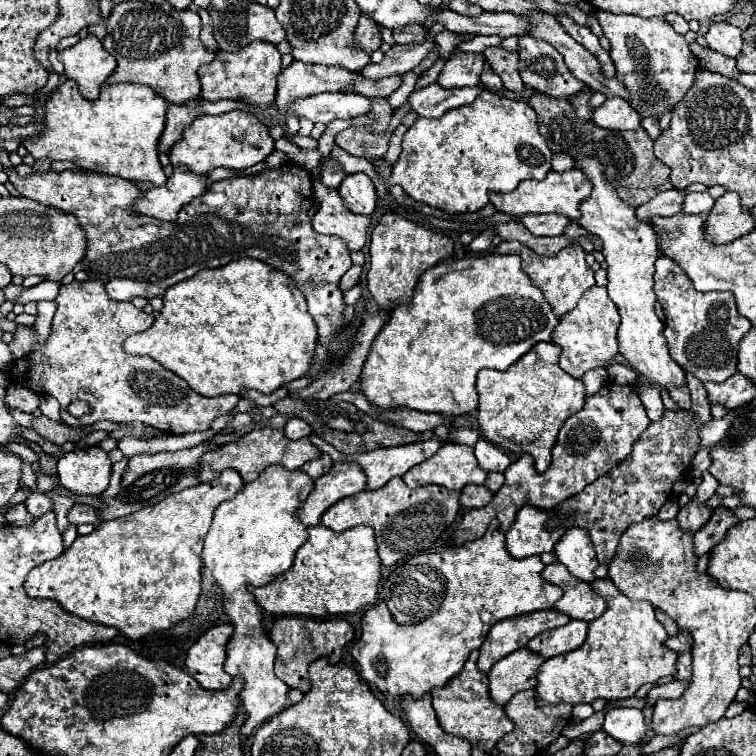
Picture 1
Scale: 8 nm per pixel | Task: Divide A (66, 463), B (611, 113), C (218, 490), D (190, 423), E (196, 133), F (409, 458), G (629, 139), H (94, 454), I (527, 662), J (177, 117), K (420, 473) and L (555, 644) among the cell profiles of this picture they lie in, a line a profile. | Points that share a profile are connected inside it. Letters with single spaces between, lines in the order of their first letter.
A H
B
C
D
E
F
G
I
J
K
L

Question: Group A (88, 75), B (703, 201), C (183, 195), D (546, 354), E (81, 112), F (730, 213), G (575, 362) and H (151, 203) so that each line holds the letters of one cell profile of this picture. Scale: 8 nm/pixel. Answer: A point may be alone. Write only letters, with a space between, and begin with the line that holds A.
A
B
C H
D
E
F
G

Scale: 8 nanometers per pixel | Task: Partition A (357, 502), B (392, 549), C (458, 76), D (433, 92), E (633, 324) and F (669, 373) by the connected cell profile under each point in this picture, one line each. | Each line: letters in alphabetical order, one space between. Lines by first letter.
A B
C
D
E F

